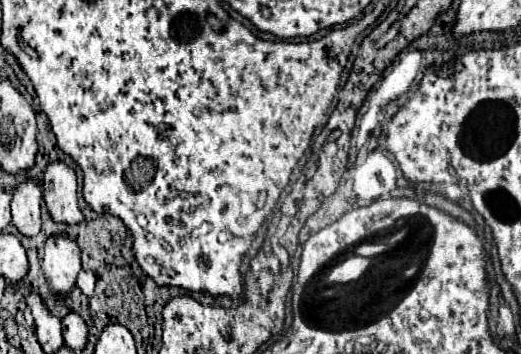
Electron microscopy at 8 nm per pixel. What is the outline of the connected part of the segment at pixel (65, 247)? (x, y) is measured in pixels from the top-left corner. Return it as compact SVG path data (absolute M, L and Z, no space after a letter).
M50 236L44 248L42 272L48 288L56 296L68 294L76 286L76 276L82 270L78 244L68 236Z

